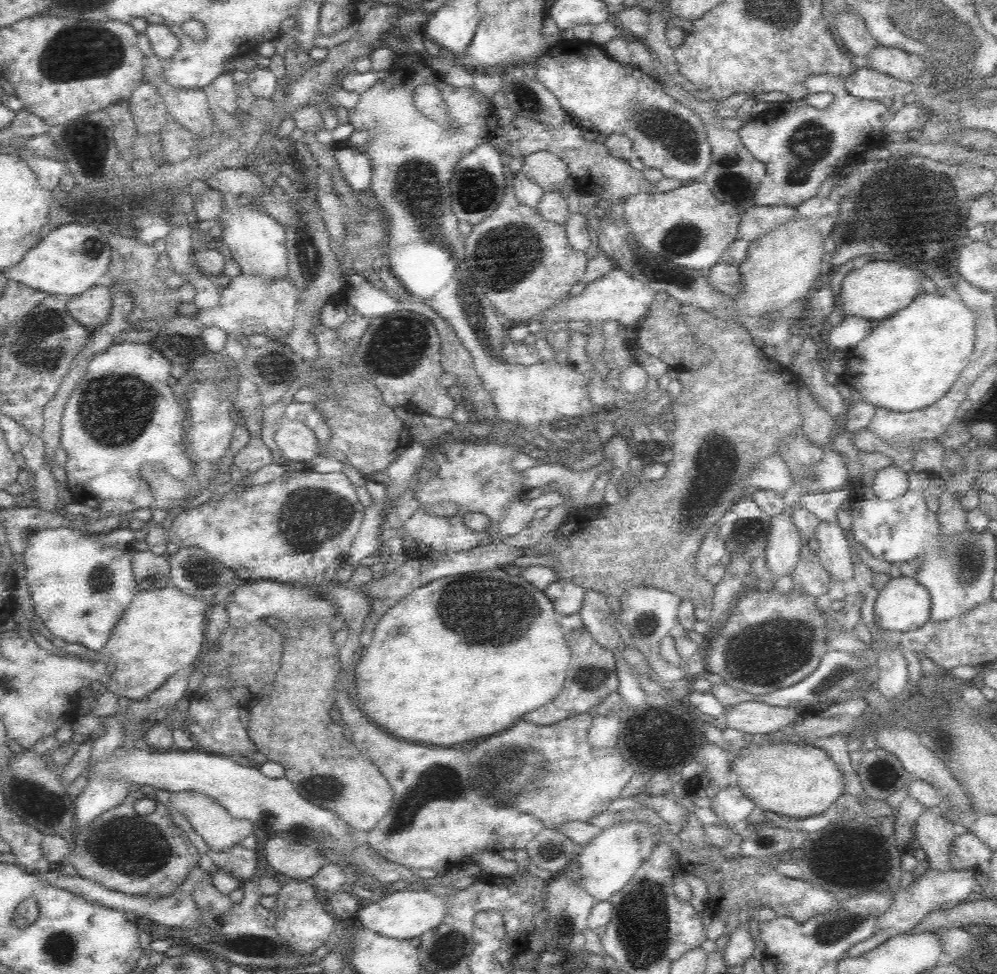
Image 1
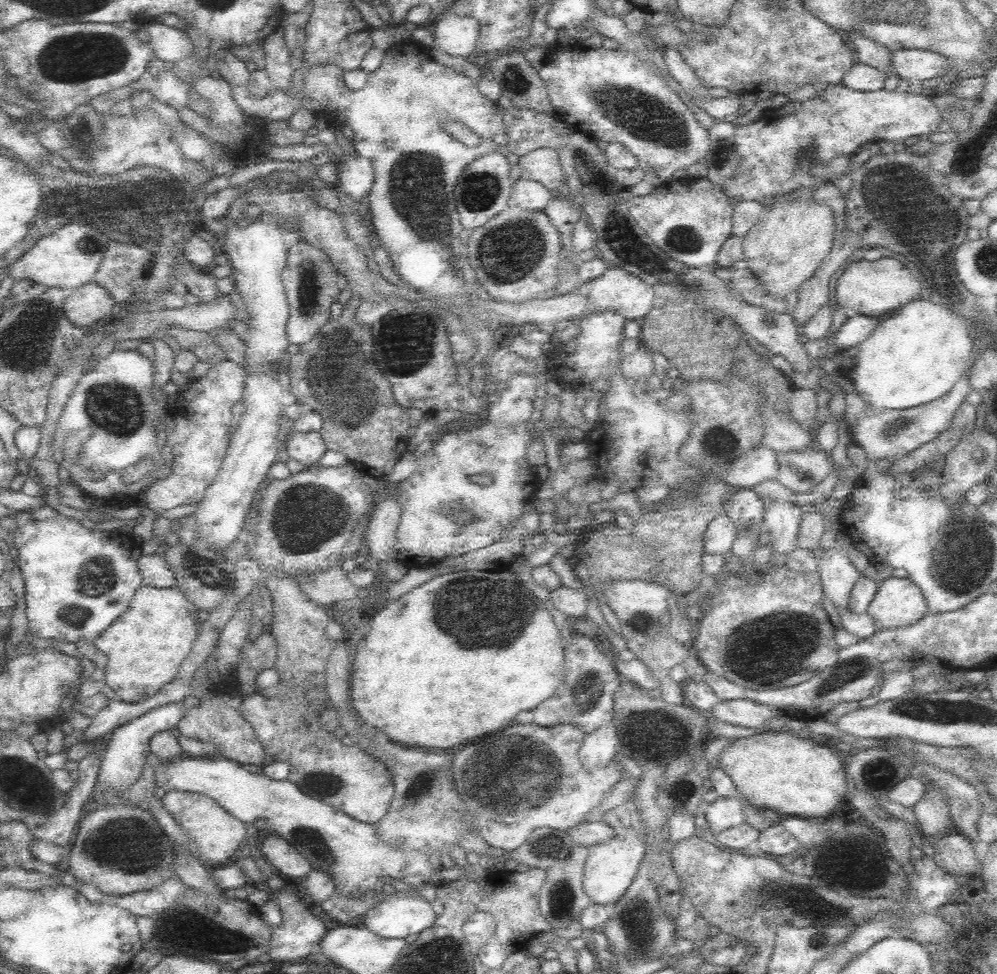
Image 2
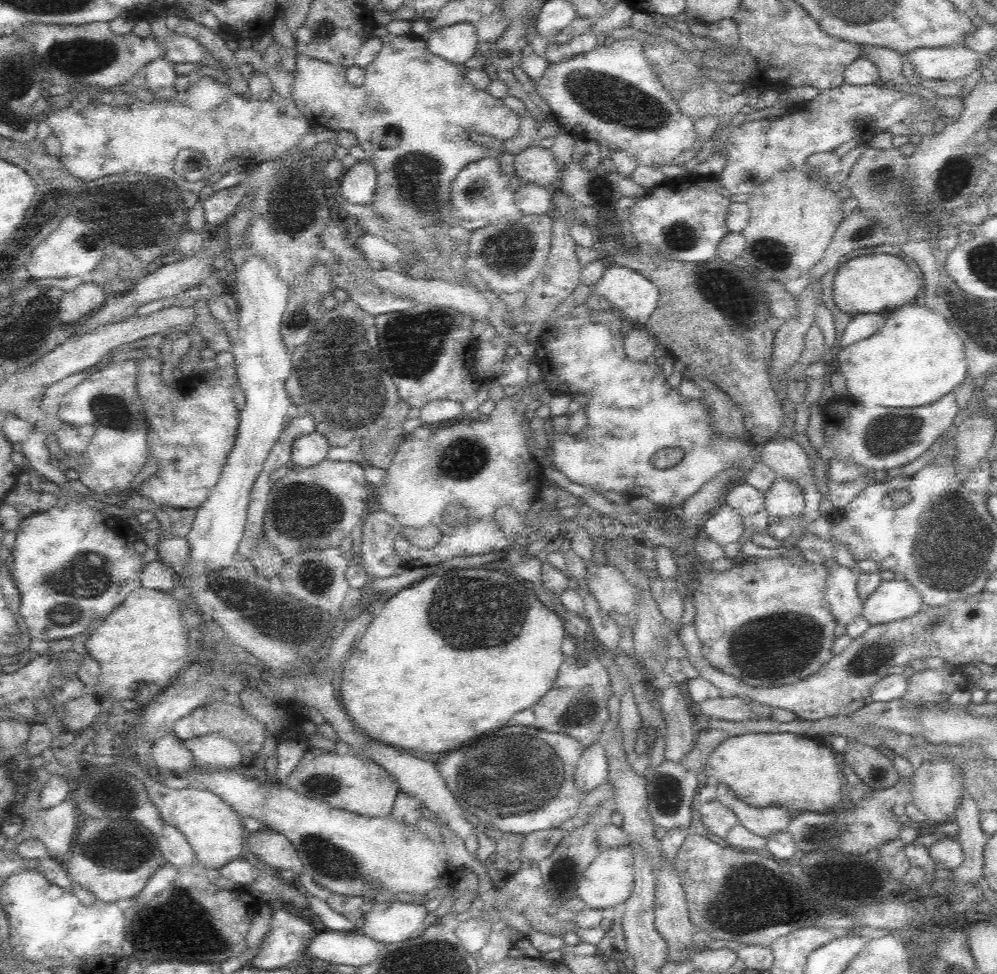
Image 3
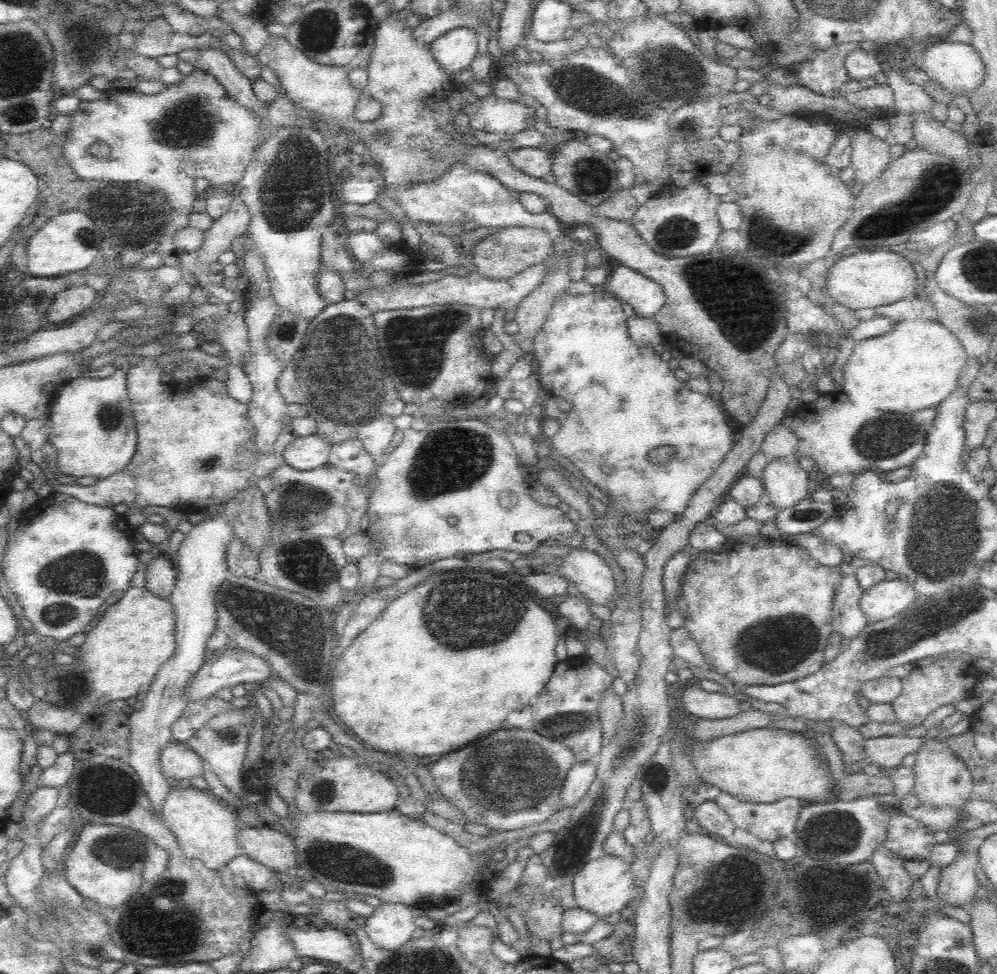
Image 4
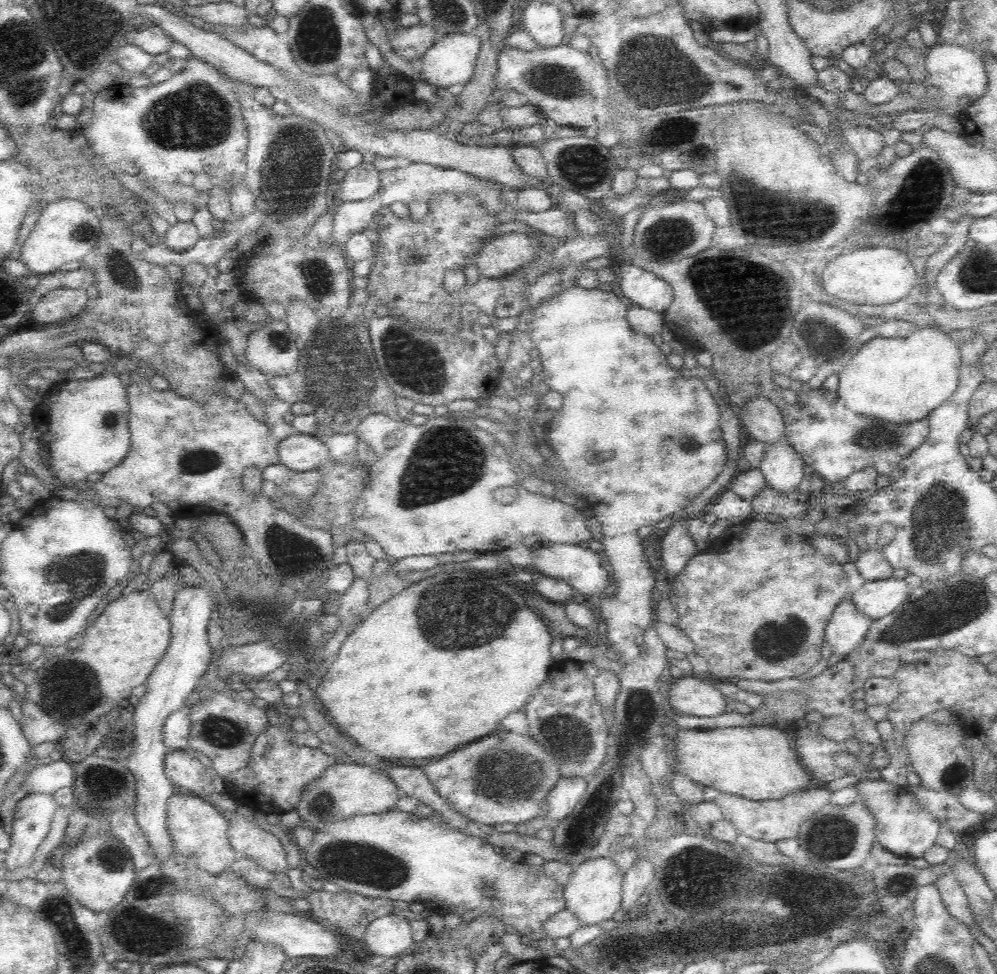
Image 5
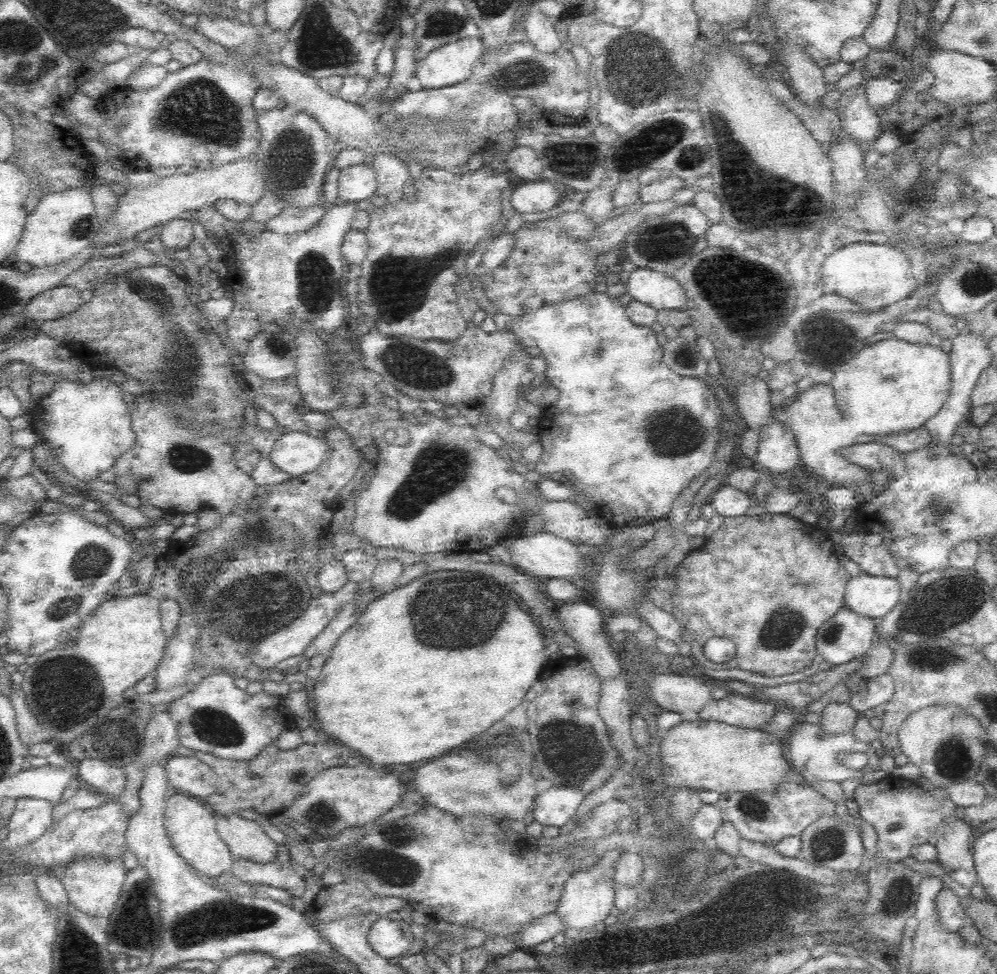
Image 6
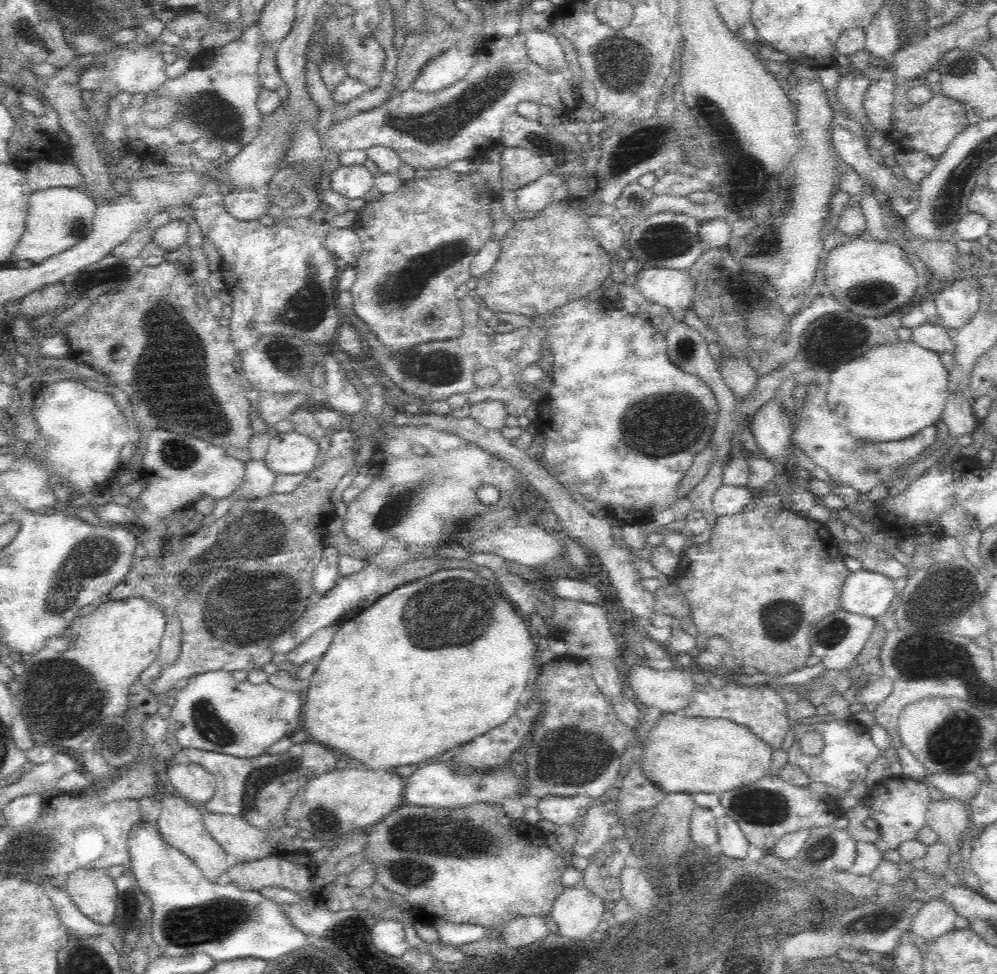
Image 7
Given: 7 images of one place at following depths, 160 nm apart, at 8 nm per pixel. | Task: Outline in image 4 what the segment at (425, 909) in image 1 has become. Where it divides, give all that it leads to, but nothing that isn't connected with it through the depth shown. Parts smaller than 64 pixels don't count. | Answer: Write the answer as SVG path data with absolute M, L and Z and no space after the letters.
M380 904L366 918L363 929L370 941L380 948L394 950L412 939L418 908L403 904Z

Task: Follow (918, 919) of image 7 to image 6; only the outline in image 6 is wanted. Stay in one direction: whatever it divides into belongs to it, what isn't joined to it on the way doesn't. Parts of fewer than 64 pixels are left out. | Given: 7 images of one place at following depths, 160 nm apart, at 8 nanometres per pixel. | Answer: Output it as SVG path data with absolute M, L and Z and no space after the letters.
M945 885L935 898L938 927L953 933L969 922L968 915L960 903L960 897Z

